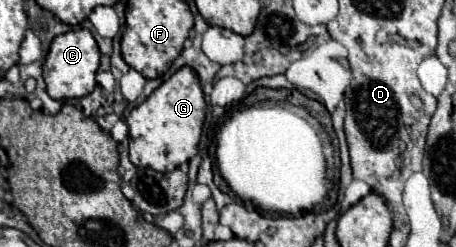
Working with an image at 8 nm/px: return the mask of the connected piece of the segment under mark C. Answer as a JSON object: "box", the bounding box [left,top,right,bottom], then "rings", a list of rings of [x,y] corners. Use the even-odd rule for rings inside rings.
{"box":[42,29,100,101],"rings":[[[72,29],[68,33],[54,37],[42,65],[48,95],[56,101],[88,95],[96,87],[98,65],[100,65],[100,51],[88,29]]]}

